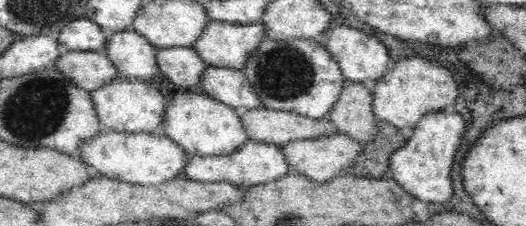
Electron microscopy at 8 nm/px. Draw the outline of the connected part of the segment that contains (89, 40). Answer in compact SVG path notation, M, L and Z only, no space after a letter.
M87 18L72 20L61 30L57 38L62 52L101 51L108 39L98 24Z

